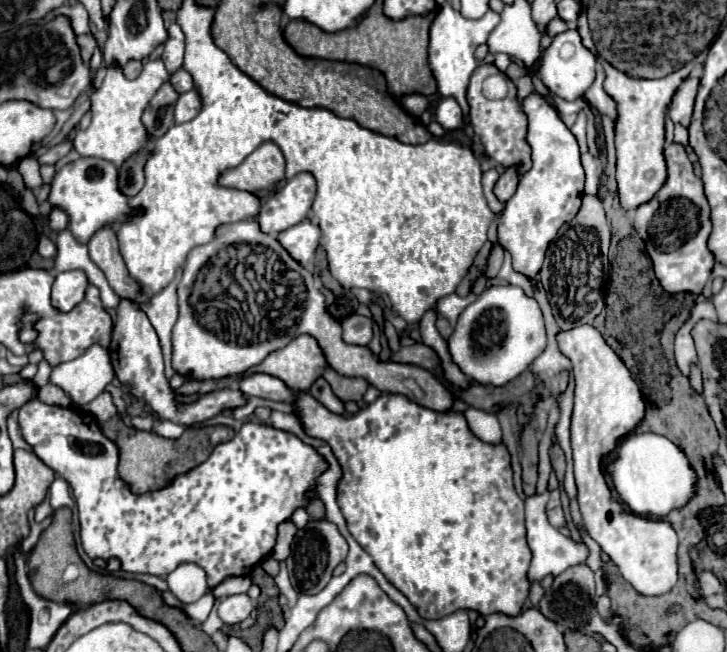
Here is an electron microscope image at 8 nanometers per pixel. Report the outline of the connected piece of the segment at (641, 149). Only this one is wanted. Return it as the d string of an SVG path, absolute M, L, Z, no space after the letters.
M708 49L700 52L694 62L688 62L684 68L658 79L634 79L602 59L605 91L618 104L618 118L614 126L614 144L616 144L616 182L618 196L624 210L636 210L636 206L650 202L660 186L666 182L666 162L662 154L664 146L664 116L672 94L690 74L694 64L706 61Z

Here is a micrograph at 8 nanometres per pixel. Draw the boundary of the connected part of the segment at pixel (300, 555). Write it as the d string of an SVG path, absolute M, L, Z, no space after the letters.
M312 520L304 530L296 532L292 542L292 554L288 556L288 574L292 588L298 594L318 594L332 578L332 570L346 558L348 544L338 528L328 520Z

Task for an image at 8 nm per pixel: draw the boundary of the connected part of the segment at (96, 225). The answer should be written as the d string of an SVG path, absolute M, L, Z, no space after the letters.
M78 158L58 170L52 180L52 192L48 196L48 202L68 214L68 230L72 230L72 236L84 244L88 244L92 234L96 234L100 228L114 226L122 222L124 216L140 212L132 210L128 198L120 194L118 168L102 158Z

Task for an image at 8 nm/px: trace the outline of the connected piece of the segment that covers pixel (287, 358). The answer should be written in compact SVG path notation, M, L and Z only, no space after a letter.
M302 334L282 350L268 354L264 362L250 368L250 372L264 372L276 376L284 380L288 388L306 392L312 386L312 382L318 376L322 376L324 368L326 368L326 358L318 342L312 336Z

